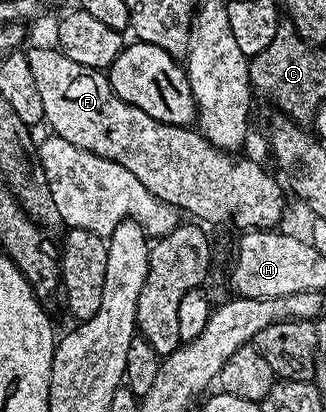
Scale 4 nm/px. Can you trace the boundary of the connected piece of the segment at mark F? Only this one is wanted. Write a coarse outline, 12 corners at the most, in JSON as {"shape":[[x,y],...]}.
{"shape":[[27,49],[55,135],[205,225],[272,230],[286,192],[101,69]]}

